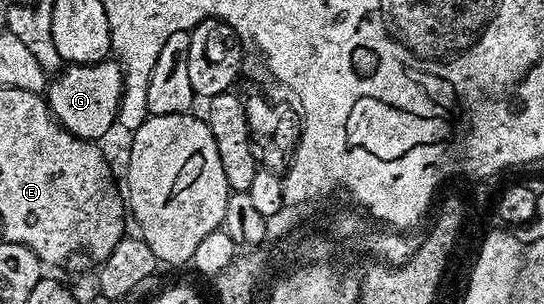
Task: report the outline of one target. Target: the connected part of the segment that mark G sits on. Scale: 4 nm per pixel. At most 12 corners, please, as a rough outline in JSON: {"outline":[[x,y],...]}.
{"outline":[[67,65],[44,90],[54,121],[78,138],[115,129],[122,67]]}

